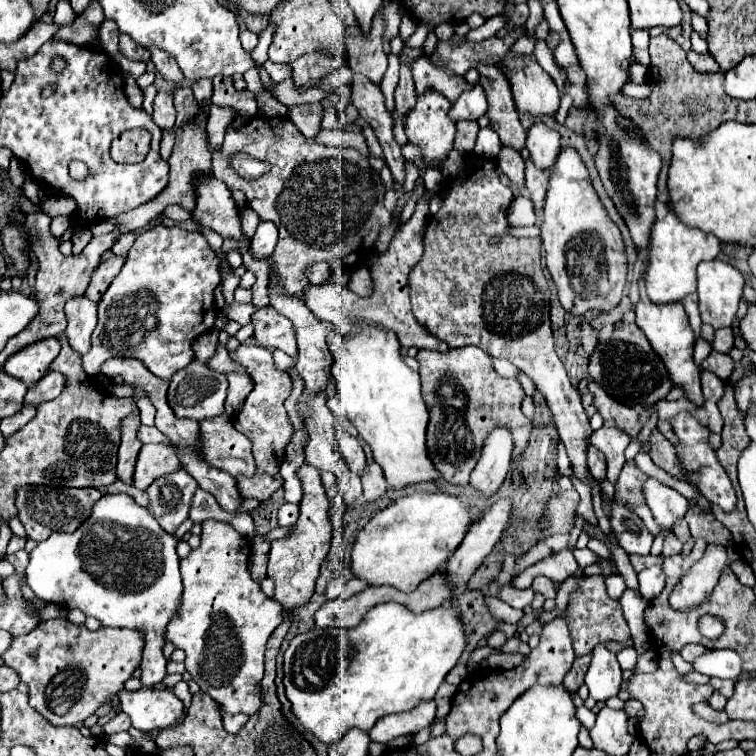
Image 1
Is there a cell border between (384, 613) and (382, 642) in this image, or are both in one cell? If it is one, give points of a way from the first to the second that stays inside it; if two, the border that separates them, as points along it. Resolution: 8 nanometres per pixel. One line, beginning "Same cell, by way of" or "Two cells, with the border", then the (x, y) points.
Same cell, by way of (382, 628)

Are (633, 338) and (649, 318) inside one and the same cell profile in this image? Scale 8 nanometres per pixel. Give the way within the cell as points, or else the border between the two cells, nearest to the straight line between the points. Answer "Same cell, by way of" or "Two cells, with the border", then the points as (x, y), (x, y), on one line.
Two cells, with the border (635, 323), (643, 330), (651, 346), (663, 359), (674, 387)

